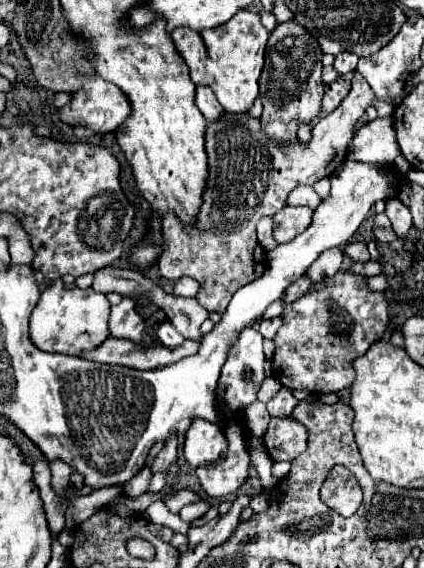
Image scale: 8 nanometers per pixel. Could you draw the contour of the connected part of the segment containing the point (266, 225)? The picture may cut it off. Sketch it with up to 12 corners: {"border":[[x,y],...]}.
{"border":[[272,218],[258,222],[258,240],[264,250],[276,246],[272,238]]}

